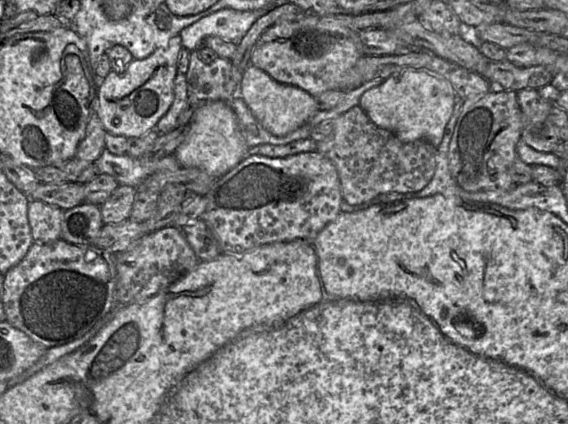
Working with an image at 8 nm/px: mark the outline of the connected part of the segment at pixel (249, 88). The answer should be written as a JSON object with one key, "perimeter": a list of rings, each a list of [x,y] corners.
{"perimeter":[[[252,64],[243,71],[241,96],[262,126],[276,136],[285,136],[296,130],[318,111],[315,98],[308,92],[293,85],[280,83]]]}

